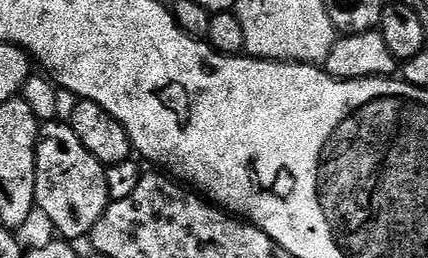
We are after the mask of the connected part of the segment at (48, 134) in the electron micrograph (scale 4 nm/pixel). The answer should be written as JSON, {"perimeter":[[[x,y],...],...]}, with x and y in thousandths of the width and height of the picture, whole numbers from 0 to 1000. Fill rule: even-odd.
{"perimeter":[[[119,469],[105,473],[93,500],[93,539],[84,554],[84,795],[91,829],[103,829],[121,860],[121,880],[133,895],[133,915],[159,934],[180,934],[194,919],[213,915],[220,872],[238,841],[238,826],[257,783],[252,736],[248,733],[245,636],[231,632],[182,547],[182,516],[157,473]]]}

